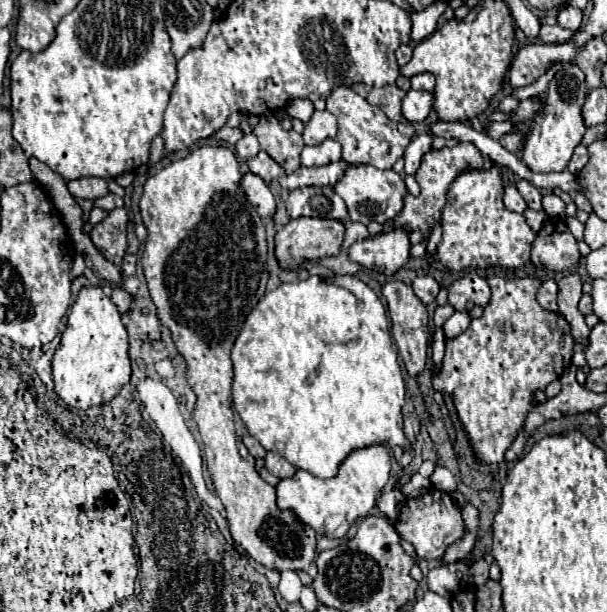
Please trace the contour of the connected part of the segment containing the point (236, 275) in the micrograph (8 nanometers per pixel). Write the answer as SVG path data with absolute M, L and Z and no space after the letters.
M203 145L191 151L187 157L171 161L153 173L147 179L139 201L142 222L147 227L141 265L151 301L157 307L157 317L161 325L171 331L171 339L187 363L187 381L191 391L197 395L193 421L199 427L205 445L207 469L215 493L227 511L227 523L233 541L267 569L307 571L309 563L315 557L317 531L305 525L293 511L277 507L275 487L265 483L255 471L255 457L241 441L245 425L231 405L233 365L229 353L243 327L245 315L249 315L249 311L265 293L269 275L265 225L255 207L247 201L247 195L241 189L241 177L243 167L237 161L235 153L229 147L217 145Z

